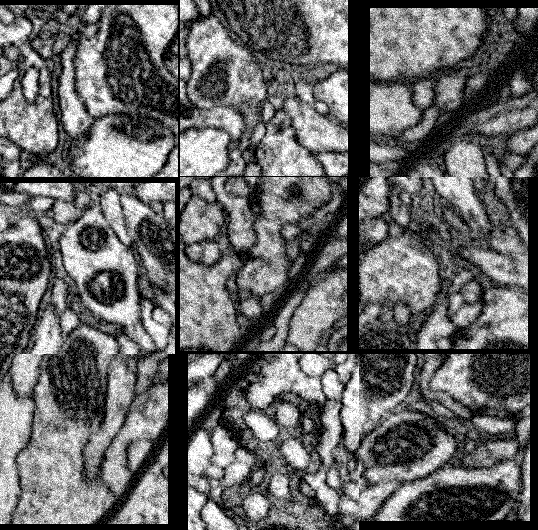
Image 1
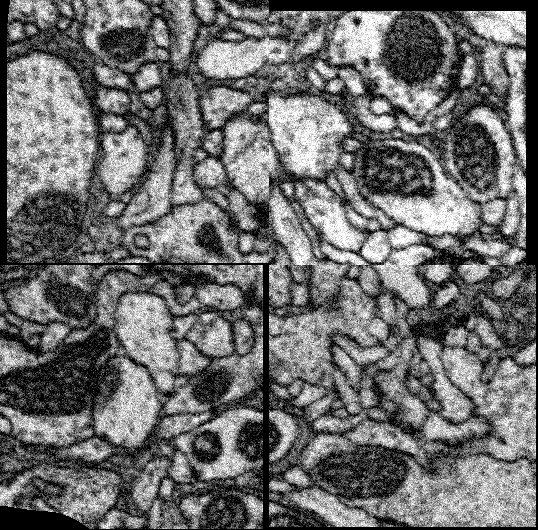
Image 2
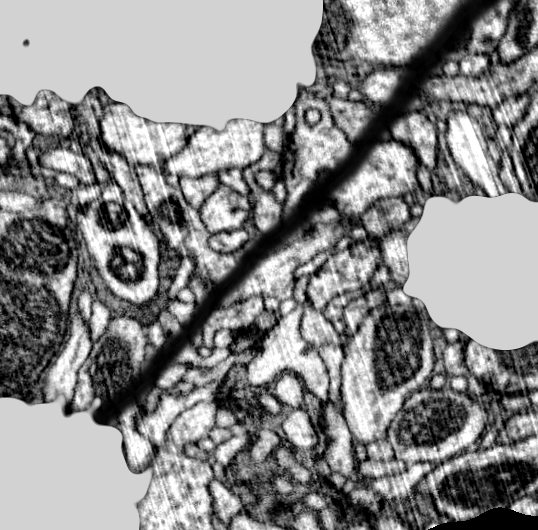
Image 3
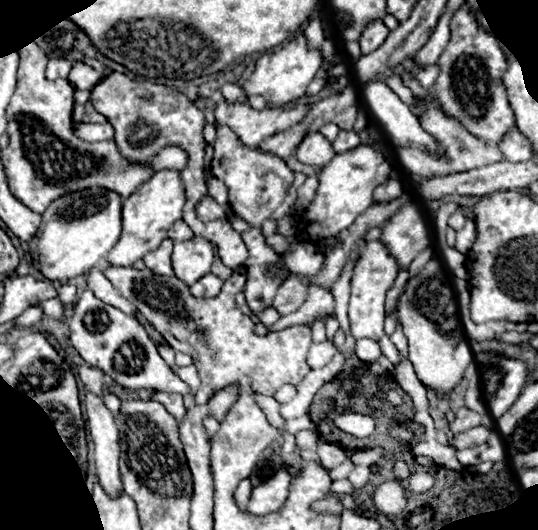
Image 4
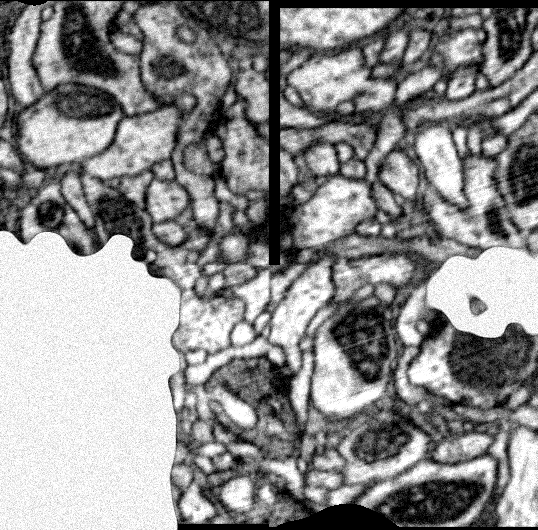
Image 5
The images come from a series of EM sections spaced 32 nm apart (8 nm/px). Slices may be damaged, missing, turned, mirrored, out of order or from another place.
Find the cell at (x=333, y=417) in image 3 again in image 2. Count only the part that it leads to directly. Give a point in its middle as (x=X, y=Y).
(x=492, y=248)

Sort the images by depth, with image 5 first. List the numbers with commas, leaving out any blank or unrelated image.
5, 4, 1, 2, 3

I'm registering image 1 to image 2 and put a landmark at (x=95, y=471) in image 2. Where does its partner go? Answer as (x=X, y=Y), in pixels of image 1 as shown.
(x=54, y=127)

